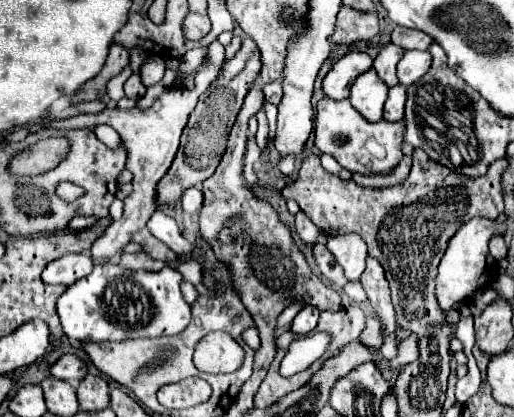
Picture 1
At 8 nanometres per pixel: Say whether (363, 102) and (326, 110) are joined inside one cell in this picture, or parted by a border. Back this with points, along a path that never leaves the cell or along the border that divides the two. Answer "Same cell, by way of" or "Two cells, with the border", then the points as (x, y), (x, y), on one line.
Two cells, with the border (349, 99), (352, 106), (368, 122), (376, 123), (383, 119)

